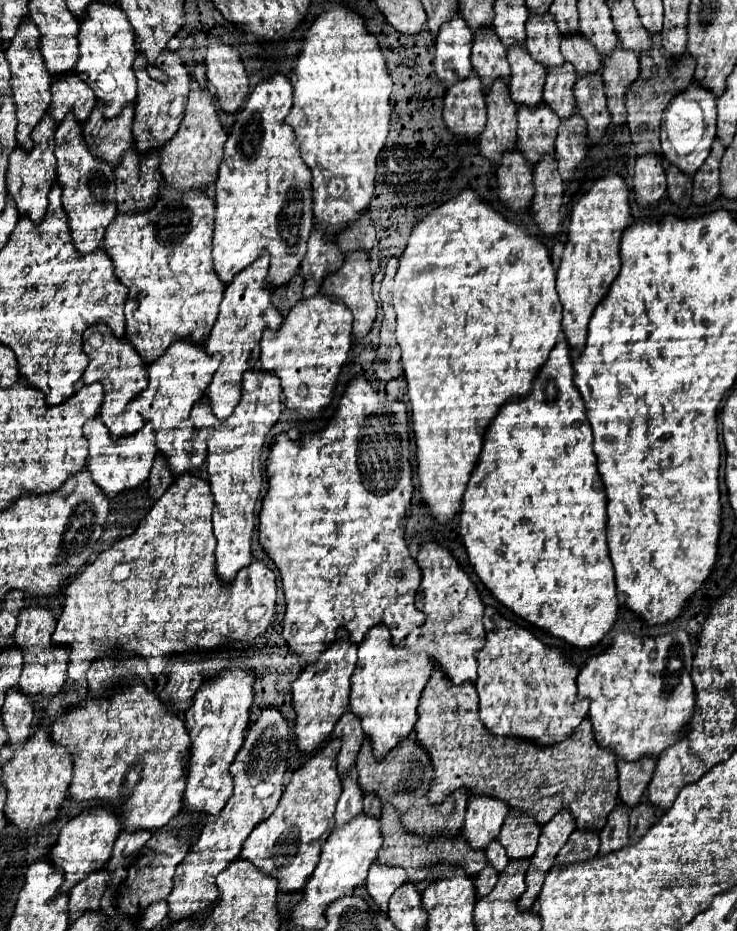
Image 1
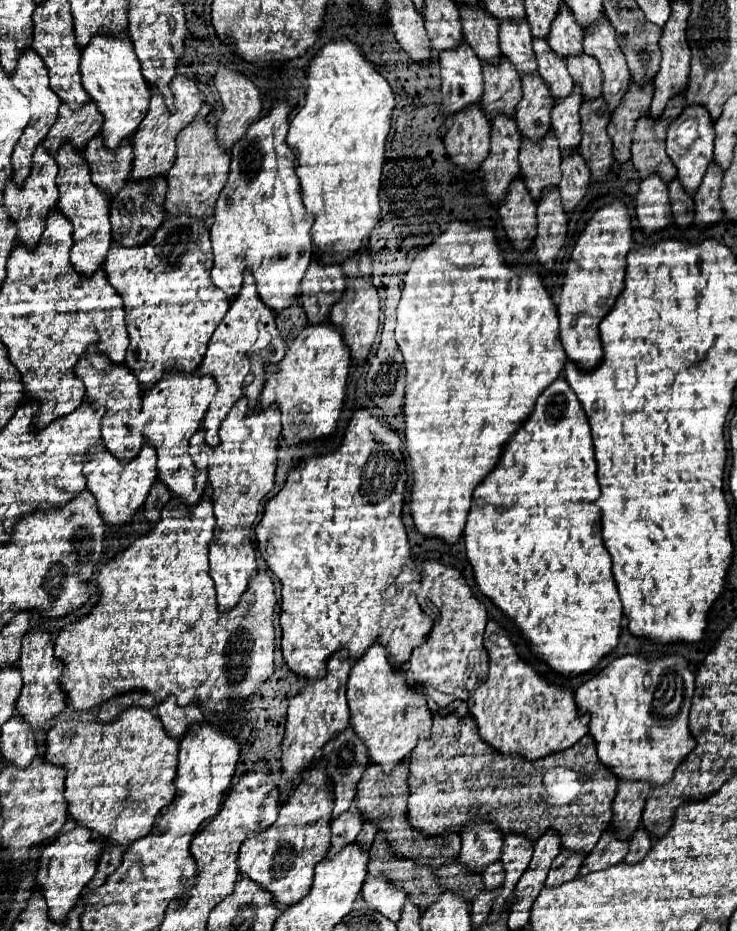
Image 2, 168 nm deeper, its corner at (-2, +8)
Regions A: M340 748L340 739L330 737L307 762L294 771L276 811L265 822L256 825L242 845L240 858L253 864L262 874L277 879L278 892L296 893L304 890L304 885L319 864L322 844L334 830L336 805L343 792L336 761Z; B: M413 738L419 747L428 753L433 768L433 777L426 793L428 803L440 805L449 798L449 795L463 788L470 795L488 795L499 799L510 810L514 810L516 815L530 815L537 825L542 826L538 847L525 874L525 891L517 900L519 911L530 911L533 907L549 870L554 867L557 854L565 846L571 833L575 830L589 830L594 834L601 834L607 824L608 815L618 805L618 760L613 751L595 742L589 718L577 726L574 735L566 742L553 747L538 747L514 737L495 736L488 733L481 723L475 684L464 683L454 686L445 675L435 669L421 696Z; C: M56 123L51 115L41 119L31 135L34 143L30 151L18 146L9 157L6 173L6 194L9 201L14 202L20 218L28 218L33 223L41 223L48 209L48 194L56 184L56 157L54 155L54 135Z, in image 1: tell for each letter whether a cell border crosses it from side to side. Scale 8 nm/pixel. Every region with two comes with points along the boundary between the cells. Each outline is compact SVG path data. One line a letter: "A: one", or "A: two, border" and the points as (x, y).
A: one
B: two, border (542, 826), (555, 814), (566, 809), (572, 817), (576, 829)
C: one

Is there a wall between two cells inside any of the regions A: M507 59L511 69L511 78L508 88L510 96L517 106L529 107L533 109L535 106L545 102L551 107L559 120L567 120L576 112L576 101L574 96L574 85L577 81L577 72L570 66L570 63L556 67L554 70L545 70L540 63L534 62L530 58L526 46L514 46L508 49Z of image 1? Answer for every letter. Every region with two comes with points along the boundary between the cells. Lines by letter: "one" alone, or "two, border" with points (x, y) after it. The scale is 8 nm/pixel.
A: two, border (548, 70), (543, 86), (543, 101)

